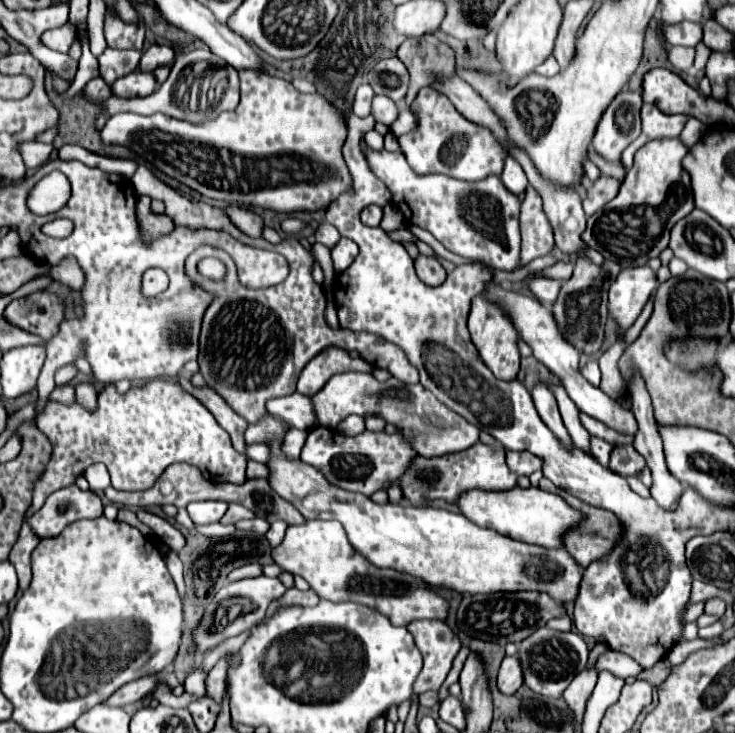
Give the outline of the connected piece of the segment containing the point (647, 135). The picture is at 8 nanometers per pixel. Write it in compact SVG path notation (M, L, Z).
M644 103L642 105L642 133L640 137L630 143L624 153L622 153L622 163L626 169L632 167L632 159L634 159L634 153L646 145L648 141L652 139L658 139L658 137L678 137L684 123L686 123L686 115L666 115L662 113L656 105L648 105Z

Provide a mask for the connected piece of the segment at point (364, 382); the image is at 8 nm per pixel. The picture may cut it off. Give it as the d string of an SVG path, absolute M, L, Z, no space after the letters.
M354 371L340 373L340 375L334 375L322 387L322 391L318 391L312 397L312 405L314 405L318 425L324 425L324 427L336 427L338 421L346 419L352 413L360 417L366 417L366 415L382 417L386 423L392 423L398 429L404 441L412 445L412 449L418 455L424 455L424 457L468 449L474 443L478 443L478 437L480 437L480 429L476 425L472 425L470 421L466 421L446 405L442 405L442 401L438 401L420 383L406 385L396 377L390 377L388 381L380 383L370 373L354 373Z

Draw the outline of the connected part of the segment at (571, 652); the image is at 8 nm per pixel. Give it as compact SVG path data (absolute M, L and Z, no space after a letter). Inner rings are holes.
M542 627L534 631L528 639L518 643L518 655L524 667L524 683L538 695L546 695L552 699L562 699L564 689L570 681L586 669L588 663L588 645L584 637L576 631L554 631L550 627Z

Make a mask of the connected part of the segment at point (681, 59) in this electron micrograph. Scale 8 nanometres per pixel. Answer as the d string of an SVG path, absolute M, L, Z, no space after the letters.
M670 47L670 61L672 65L676 65L680 70L688 70L694 63L694 55L696 49L690 47Z

